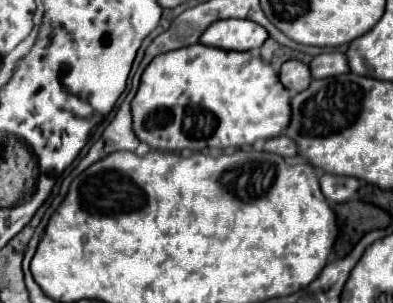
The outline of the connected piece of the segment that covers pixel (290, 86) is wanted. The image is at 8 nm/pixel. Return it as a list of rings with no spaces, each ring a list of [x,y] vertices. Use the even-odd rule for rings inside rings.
[[[289,60],[281,66],[279,72],[279,80],[281,84],[295,96],[299,92],[303,92],[309,84],[311,84],[311,74],[309,74],[309,66],[299,62],[299,60]]]

